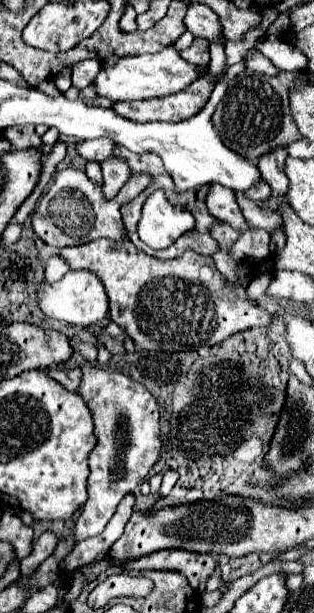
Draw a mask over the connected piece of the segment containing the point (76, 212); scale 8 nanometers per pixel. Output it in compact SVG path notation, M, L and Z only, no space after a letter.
M76 168L60 170L50 190L38 200L38 206L32 214L32 228L38 238L56 248L80 246L98 238L122 242L126 238L126 228L120 218L120 206L124 206L124 202L132 202L132 198L144 192L150 184L152 184L150 174L132 174L128 182L120 188L120 192L112 200L108 200L104 196L102 186L94 184L84 170Z

